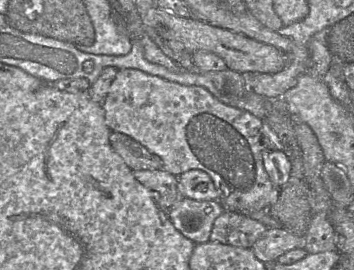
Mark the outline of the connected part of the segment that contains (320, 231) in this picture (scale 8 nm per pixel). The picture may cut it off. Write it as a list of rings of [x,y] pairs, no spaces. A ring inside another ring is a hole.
[[[326,213],[312,215],[303,249],[309,254],[337,250],[334,228]]]

